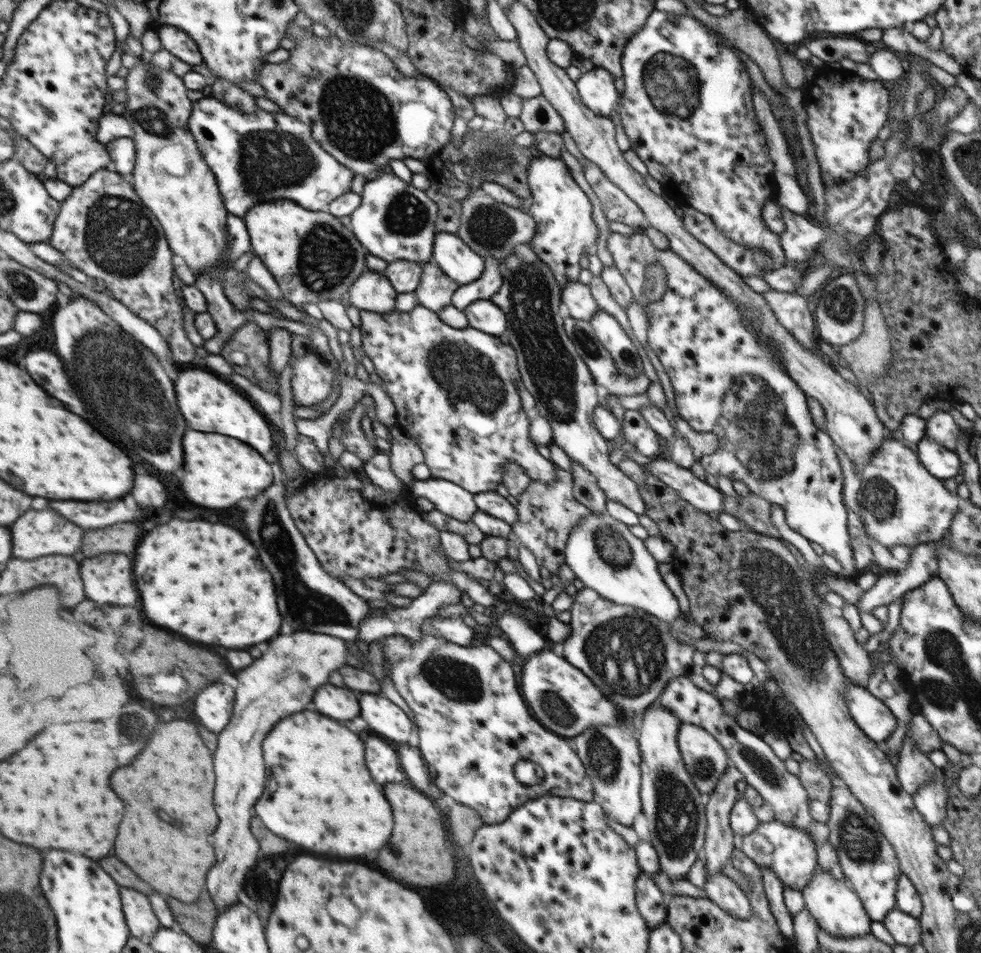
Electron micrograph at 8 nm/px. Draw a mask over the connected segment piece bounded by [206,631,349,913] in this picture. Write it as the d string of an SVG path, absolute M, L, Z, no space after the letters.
M294 632L290 636L278 636L270 642L268 652L262 654L262 658L254 660L246 670L242 670L236 680L238 686L235 689L235 703L233 706L233 718L218 734L218 748L214 754L214 772L216 772L216 790L214 790L214 804L216 804L216 812L222 818L222 822L226 824L218 824L214 838L214 850L216 850L216 864L208 870L206 876L206 888L216 904L217 912L224 912L233 904L237 904L242 884L244 884L244 876L248 872L250 866L256 864L262 855L258 839L250 832L250 824L252 814L254 814L253 806L266 786L265 784L265 764L261 744L264 737L272 730L272 727L284 716L290 716L294 712L304 710L312 698L314 692L318 690L318 686L328 682L330 672L334 672L336 668L346 665L346 656L348 656L348 646L346 642L336 636L328 634L320 634L314 632Z

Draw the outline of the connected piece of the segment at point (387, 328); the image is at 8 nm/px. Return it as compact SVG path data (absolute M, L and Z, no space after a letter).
M420 304L416 305L410 312L378 314L374 311L359 309L359 313L361 316L359 328L361 329L362 335L360 349L372 360L375 366L375 373L382 378L383 389L395 404L397 428L413 436L420 450L424 453L424 463L428 466L432 477L452 481L454 484L459 484L472 494L496 491L496 486L503 482L502 466L506 461L515 462L522 468L525 468L526 474L531 480L536 479L537 481L547 483L555 477L555 468L553 467L552 461L538 453L535 444L530 438L531 417L524 412L522 404L520 403L520 394L518 393L517 384L519 384L519 382L522 383L523 380L518 368L516 351L512 348L512 345L502 343L499 337L472 327L463 329L452 328L452 326L444 324L437 313Z

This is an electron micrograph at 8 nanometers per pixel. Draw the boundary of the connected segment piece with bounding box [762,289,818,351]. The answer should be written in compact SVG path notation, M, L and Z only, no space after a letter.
M770 289L763 292L778 322L804 347L817 351L818 338L809 302L797 293Z

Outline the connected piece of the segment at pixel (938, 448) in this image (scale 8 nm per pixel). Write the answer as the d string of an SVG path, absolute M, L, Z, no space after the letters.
M925 436L918 444L916 454L924 468L936 478L959 478L962 472L961 460L955 451L948 450Z

